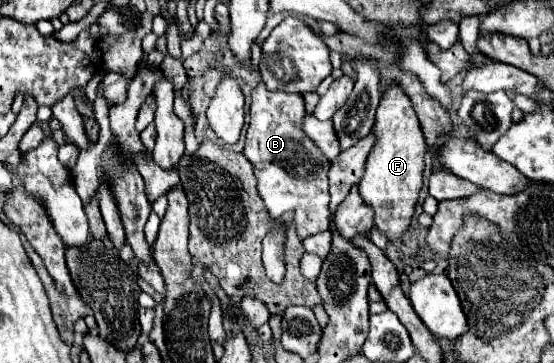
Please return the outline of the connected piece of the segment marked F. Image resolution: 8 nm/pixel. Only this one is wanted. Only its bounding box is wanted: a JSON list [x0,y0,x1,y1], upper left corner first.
[360,84,426,240]

